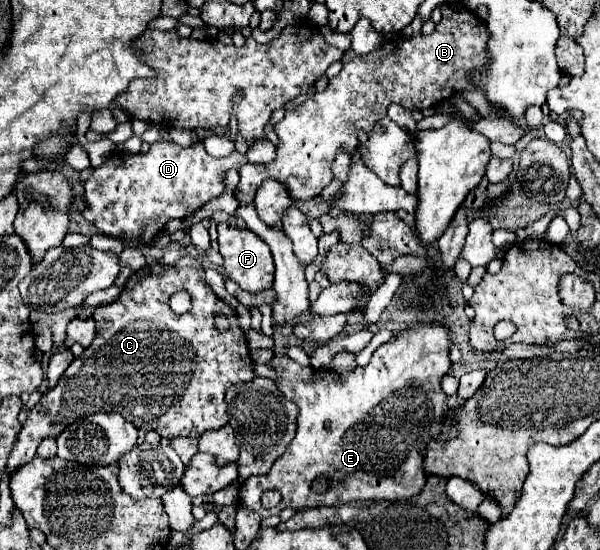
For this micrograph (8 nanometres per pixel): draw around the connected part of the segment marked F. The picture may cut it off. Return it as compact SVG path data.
M219 223L217 231L219 231L219 239L217 239L219 253L225 259L223 263L225 275L233 279L243 291L249 291L249 293L271 289L273 287L273 257L269 253L269 247L249 229L231 227L229 223Z

